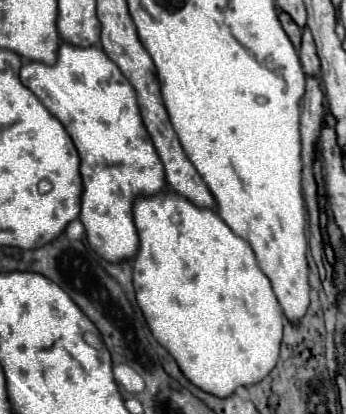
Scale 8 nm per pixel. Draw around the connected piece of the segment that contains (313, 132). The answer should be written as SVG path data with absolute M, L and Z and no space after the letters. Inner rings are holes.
M316 78L306 80L306 94L302 98L302 114L300 114L300 132L302 132L302 190L304 200L310 214L310 250L314 256L320 274L322 268L322 236L318 228L318 198L316 198L316 182L312 176L312 162L314 162L314 144L320 136L320 124L324 116L324 92Z

